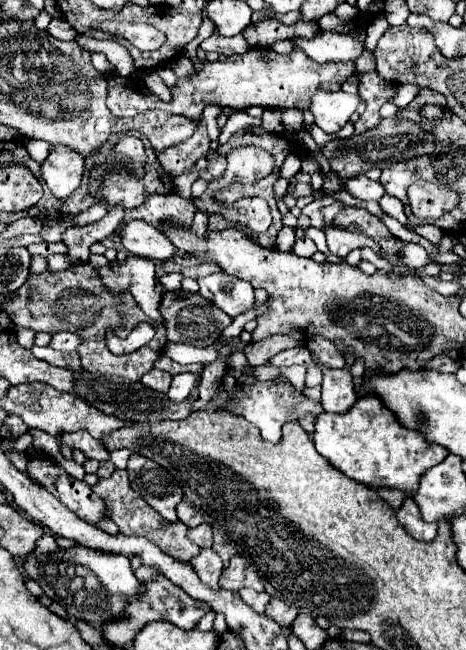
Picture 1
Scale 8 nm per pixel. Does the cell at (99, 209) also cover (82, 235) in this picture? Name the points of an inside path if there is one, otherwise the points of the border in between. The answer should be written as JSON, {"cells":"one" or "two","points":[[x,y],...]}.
{"cells":"two","points":[[75,225],[85,226],[86,224],[97,222],[108,213],[108,210]]}

